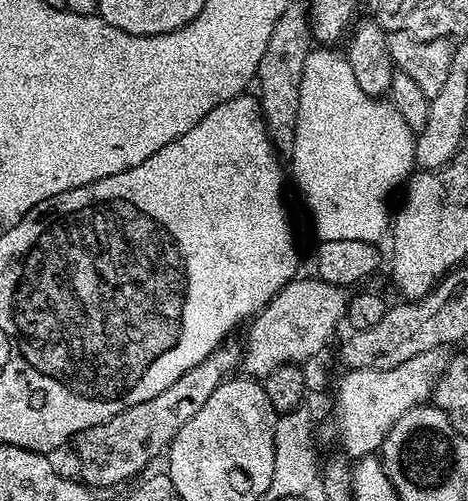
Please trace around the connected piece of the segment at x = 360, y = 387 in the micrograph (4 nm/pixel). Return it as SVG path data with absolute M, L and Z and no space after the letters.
M443 349L425 351L397 363L388 369L348 369L342 375L339 391L335 395L335 429L339 432L339 445L351 459L370 457L382 450L385 435L413 407L424 404L434 394L449 357Z

